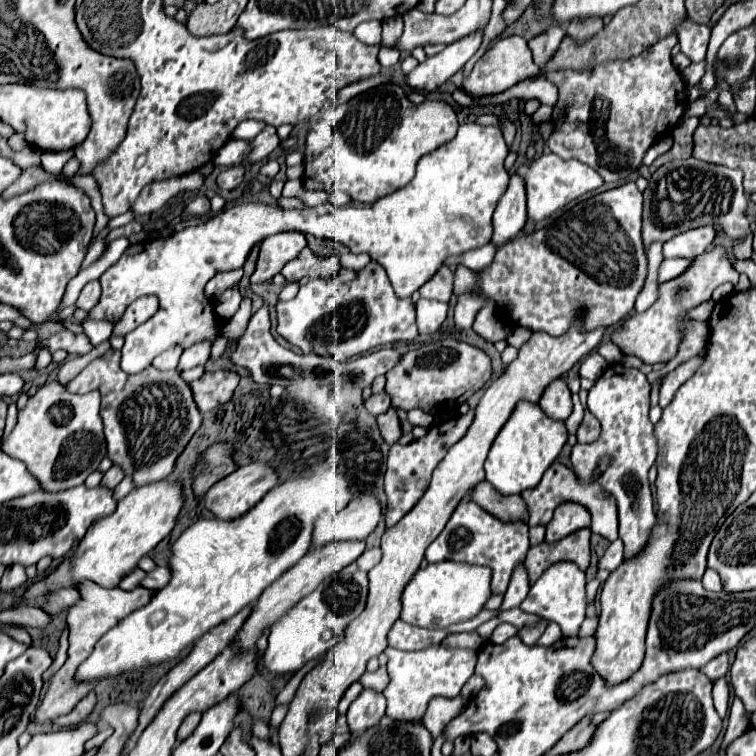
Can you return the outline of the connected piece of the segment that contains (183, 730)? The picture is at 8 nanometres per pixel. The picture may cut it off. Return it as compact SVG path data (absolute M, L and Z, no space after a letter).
M191 713L191 715L187 715L187 719L183 721L183 725L179 727L179 733L177 733L177 743L181 743L181 741L185 741L193 731L195 731L195 727L197 727L197 723L201 721L201 713Z

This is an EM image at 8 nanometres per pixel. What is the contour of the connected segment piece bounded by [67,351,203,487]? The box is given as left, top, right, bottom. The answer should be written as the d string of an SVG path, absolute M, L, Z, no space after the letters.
M121 351L97 357L67 385L67 389L79 395L93 389L101 393L107 457L113 465L123 469L125 477L133 479L135 487L141 487L171 475L177 457L201 427L203 415L193 401L189 383L183 381L177 369L159 371L149 365L141 373L129 375L119 367L119 359Z

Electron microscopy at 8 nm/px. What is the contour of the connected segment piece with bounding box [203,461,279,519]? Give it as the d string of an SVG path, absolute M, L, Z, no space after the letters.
M263 461L249 463L245 467L239 467L235 471L235 475L221 479L221 483L217 483L217 487L211 487L209 495L205 495L203 503L217 519L237 519L237 517L245 515L249 509L253 509L267 495L267 491L271 491L271 487L277 485L277 481L279 481L279 475L273 465L263 463Z

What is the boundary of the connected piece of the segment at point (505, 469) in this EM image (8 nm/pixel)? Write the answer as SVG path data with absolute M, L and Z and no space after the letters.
M519 403L511 419L503 425L501 433L493 441L489 457L485 461L485 481L493 485L501 495L517 495L525 489L539 485L543 473L559 455L561 447L567 441L567 429L563 421L549 419L539 405Z

